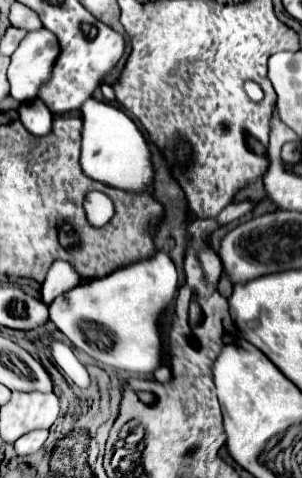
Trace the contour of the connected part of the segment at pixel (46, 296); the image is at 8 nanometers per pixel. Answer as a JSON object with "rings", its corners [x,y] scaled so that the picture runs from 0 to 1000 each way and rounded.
{"rings":[[[182,546],[156,571],[156,584],[142,592],[142,630],[169,634],[182,621],[195,621],[202,613],[255,600],[268,592],[268,579],[255,575],[255,567],[215,550],[215,546]]]}

